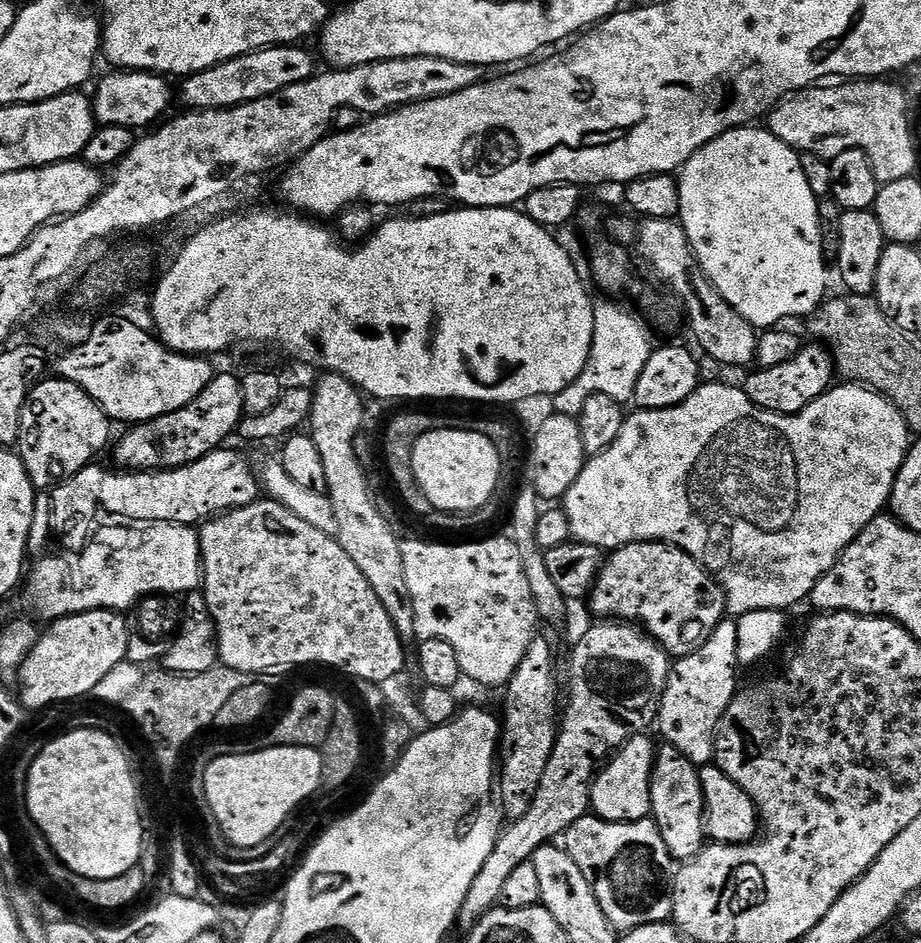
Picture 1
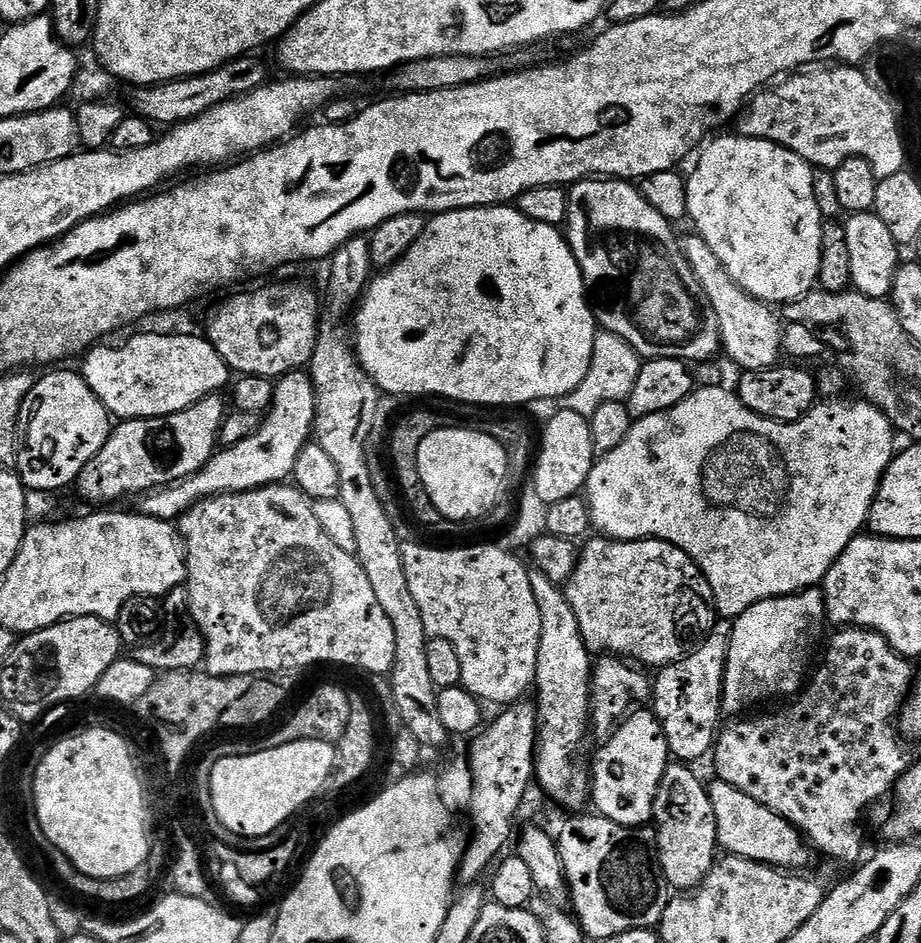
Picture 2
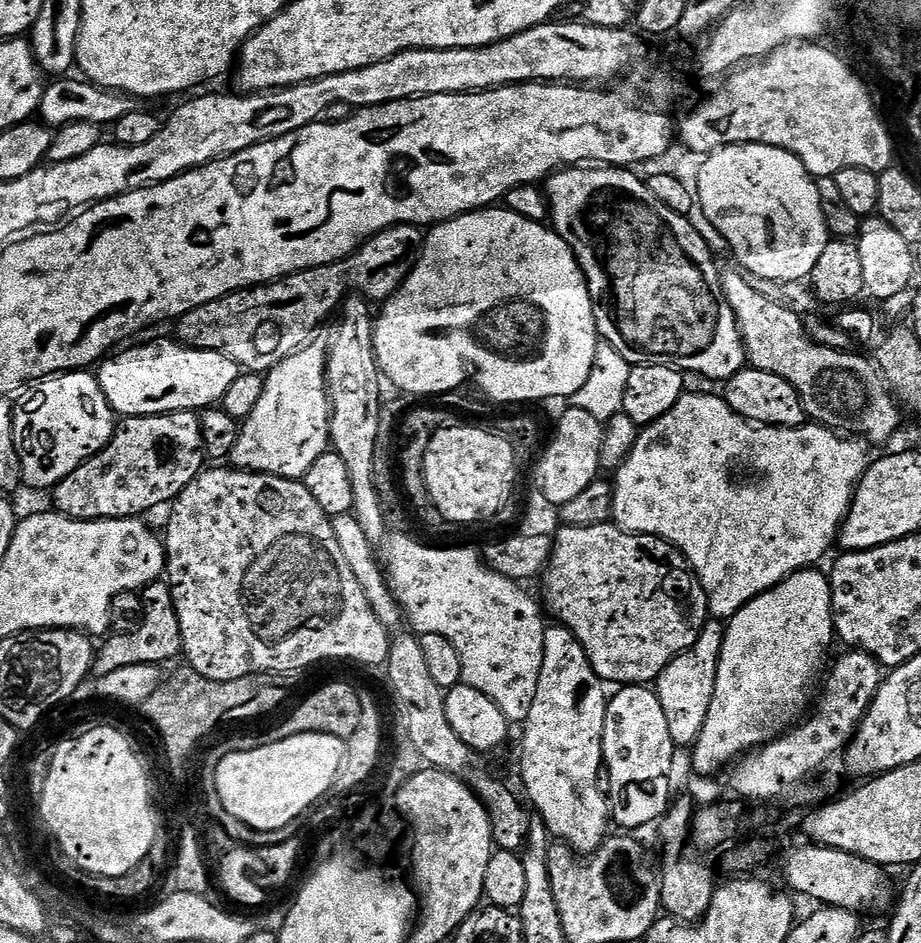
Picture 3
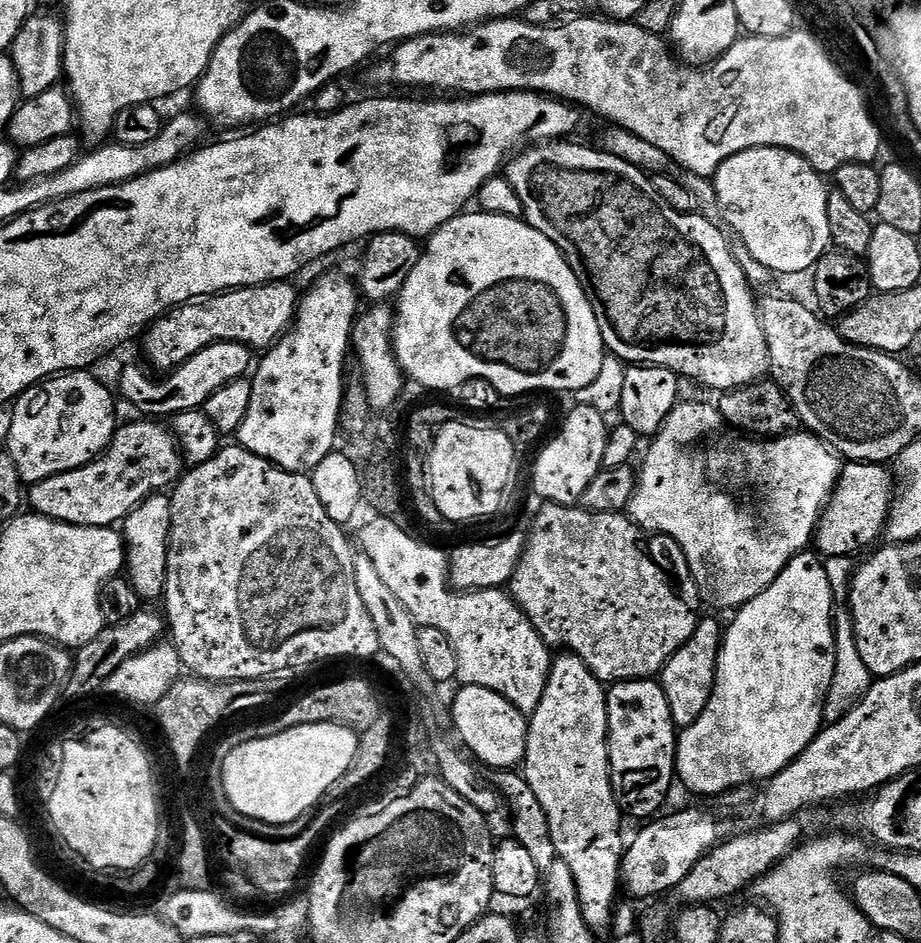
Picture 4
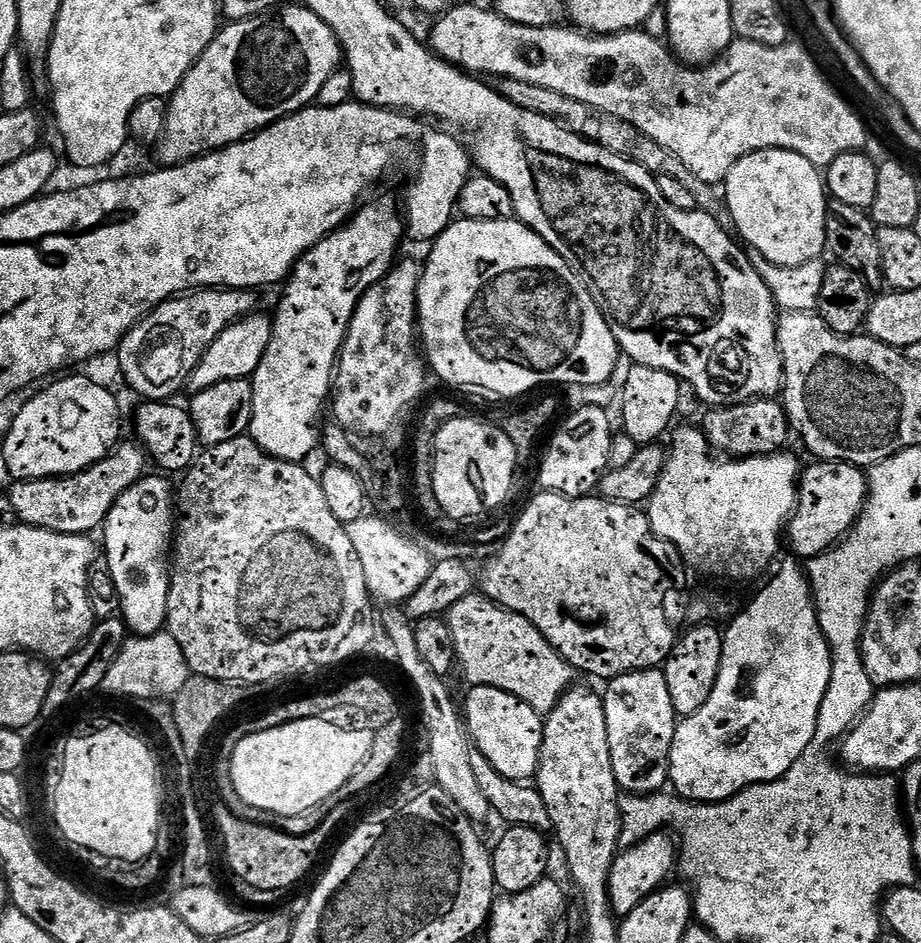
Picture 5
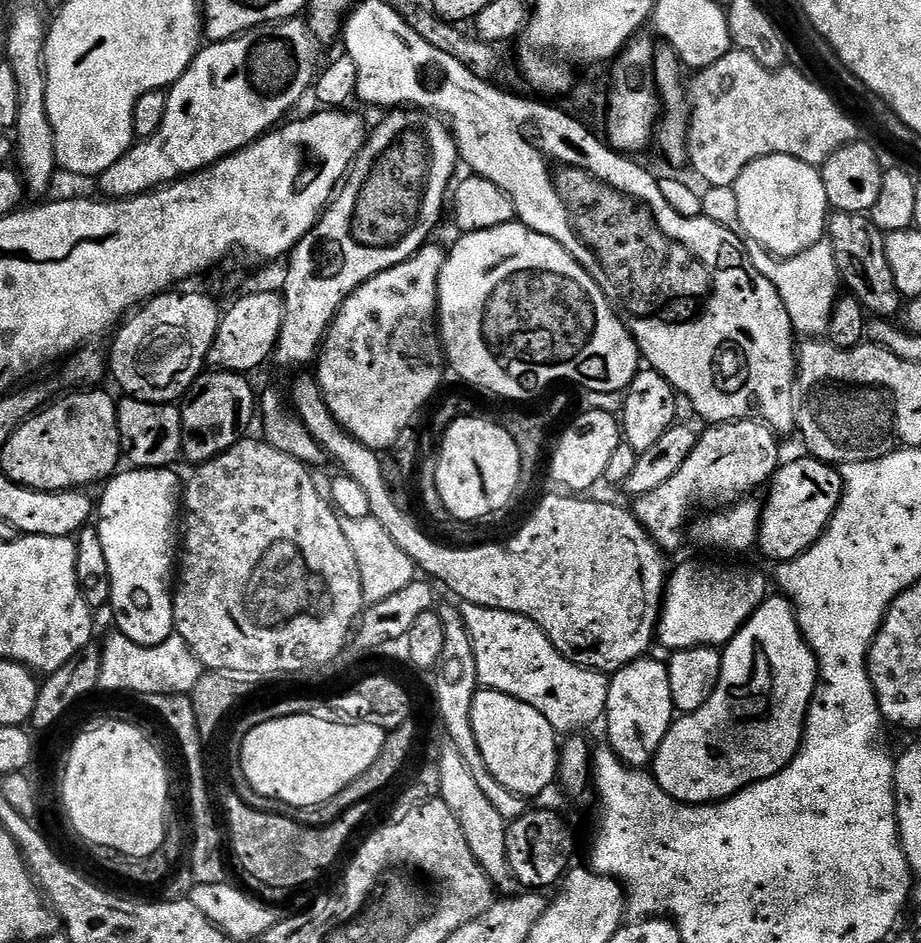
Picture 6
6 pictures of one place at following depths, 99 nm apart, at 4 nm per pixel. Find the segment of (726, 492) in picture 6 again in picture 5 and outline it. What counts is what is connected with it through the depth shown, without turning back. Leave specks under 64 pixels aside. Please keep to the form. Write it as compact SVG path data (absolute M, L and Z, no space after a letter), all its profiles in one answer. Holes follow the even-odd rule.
M776 398L749 400L746 404L731 404L728 408L712 408L709 413L708 417L703 417L702 431L713 449L728 458L770 456L781 451L790 437L788 415L783 403Z

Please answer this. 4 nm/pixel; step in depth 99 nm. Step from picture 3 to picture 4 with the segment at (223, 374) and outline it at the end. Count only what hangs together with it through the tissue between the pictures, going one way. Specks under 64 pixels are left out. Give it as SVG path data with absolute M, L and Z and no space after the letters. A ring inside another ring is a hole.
M238 342L212 344L206 350L194 354L194 358L190 358L181 368L167 373L163 379L155 375L147 376L138 365L130 365L120 376L120 392L140 411L137 413L148 418L164 418L160 416L171 418L180 412L189 412L195 408L203 409L206 401L218 390L222 390L222 386L247 377L253 364L253 349L247 348L244 344Z

